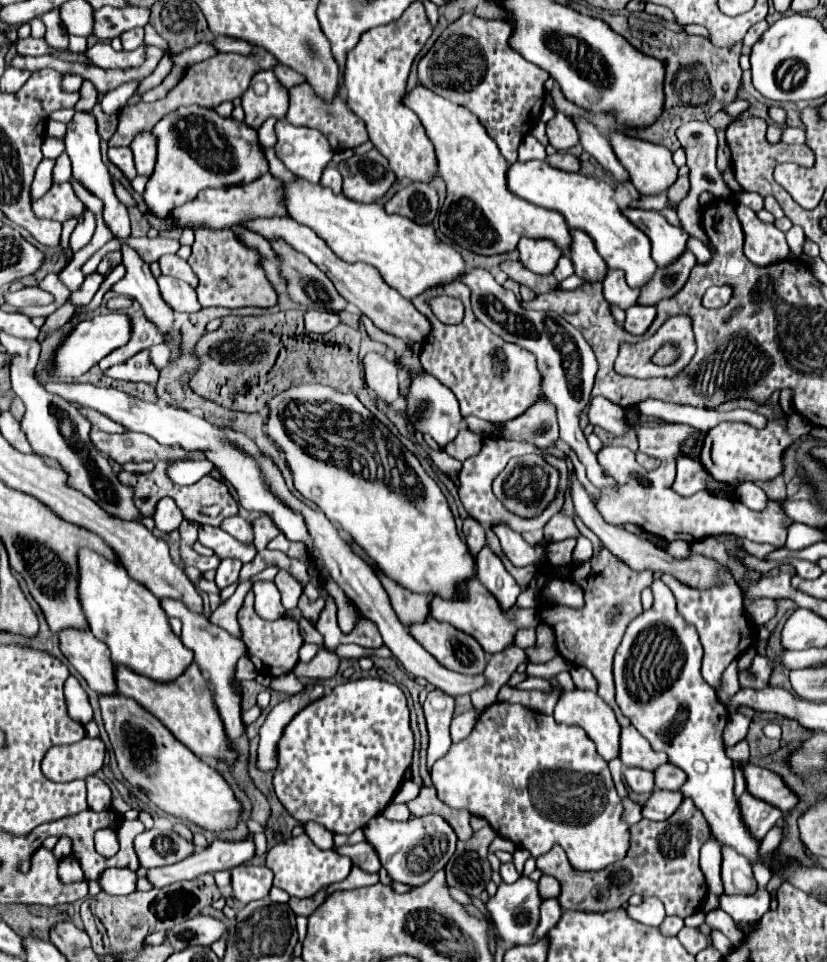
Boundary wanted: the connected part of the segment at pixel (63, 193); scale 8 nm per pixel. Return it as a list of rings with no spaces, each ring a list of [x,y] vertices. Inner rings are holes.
[[[70,182],[54,184],[42,198],[34,200],[32,208],[38,218],[50,218],[58,222],[84,214],[84,204],[74,194]]]

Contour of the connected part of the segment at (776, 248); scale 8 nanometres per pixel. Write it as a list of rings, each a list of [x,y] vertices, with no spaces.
[[[738,206],[738,218],[746,236],[744,254],[750,262],[768,266],[788,257],[790,249],[786,236],[774,224],[762,222],[756,212],[746,206]]]

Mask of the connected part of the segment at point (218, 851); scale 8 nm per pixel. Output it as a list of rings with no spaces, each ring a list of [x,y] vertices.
[[[250,832],[240,842],[226,842],[226,840],[214,840],[194,856],[166,866],[166,868],[152,868],[148,870],[148,878],[156,888],[180,882],[180,880],[194,880],[206,872],[218,872],[218,870],[232,870],[244,862],[250,862],[256,856],[256,844],[254,834]]]

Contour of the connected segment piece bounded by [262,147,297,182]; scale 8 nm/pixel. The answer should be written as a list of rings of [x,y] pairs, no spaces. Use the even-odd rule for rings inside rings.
[[[262,147],[262,150],[269,164],[269,171],[273,176],[278,177],[285,182],[292,181],[297,178],[297,176],[295,174],[292,174],[292,172],[290,172],[284,166],[282,161],[277,158],[275,154],[275,147],[272,148]]]

